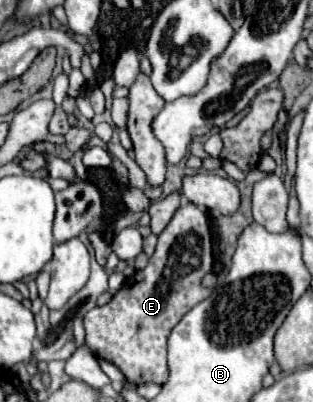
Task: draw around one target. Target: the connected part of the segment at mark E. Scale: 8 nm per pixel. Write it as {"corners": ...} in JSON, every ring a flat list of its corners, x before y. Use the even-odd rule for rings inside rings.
{"corners":[[185,202,159,234,159,242,149,264,129,276,111,302,97,306,83,316,87,332,85,346,97,358,113,362,133,384,165,384,169,378,167,338,193,306,209,298,211,290,201,288,201,278,211,272,211,266,209,218,199,206]]}

